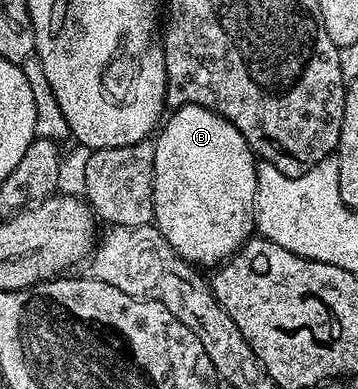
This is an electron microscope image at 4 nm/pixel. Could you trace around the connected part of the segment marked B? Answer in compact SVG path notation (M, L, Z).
M182 105L170 115L154 138L153 224L192 266L218 267L256 232L257 158L237 127L205 107Z

